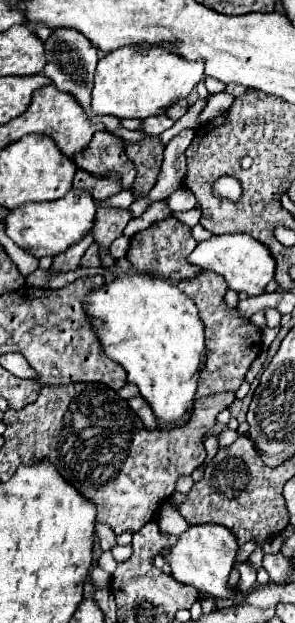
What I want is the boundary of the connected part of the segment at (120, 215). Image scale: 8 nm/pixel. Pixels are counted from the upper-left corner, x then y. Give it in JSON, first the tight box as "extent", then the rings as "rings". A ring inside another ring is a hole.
{"extent":[92,207,130,267],"rings":[[[98,207],[92,235],[94,235],[94,243],[100,245],[102,267],[112,267],[114,265],[114,257],[110,255],[110,245],[116,237],[122,235],[128,221],[130,221],[130,211],[128,209]]]}

